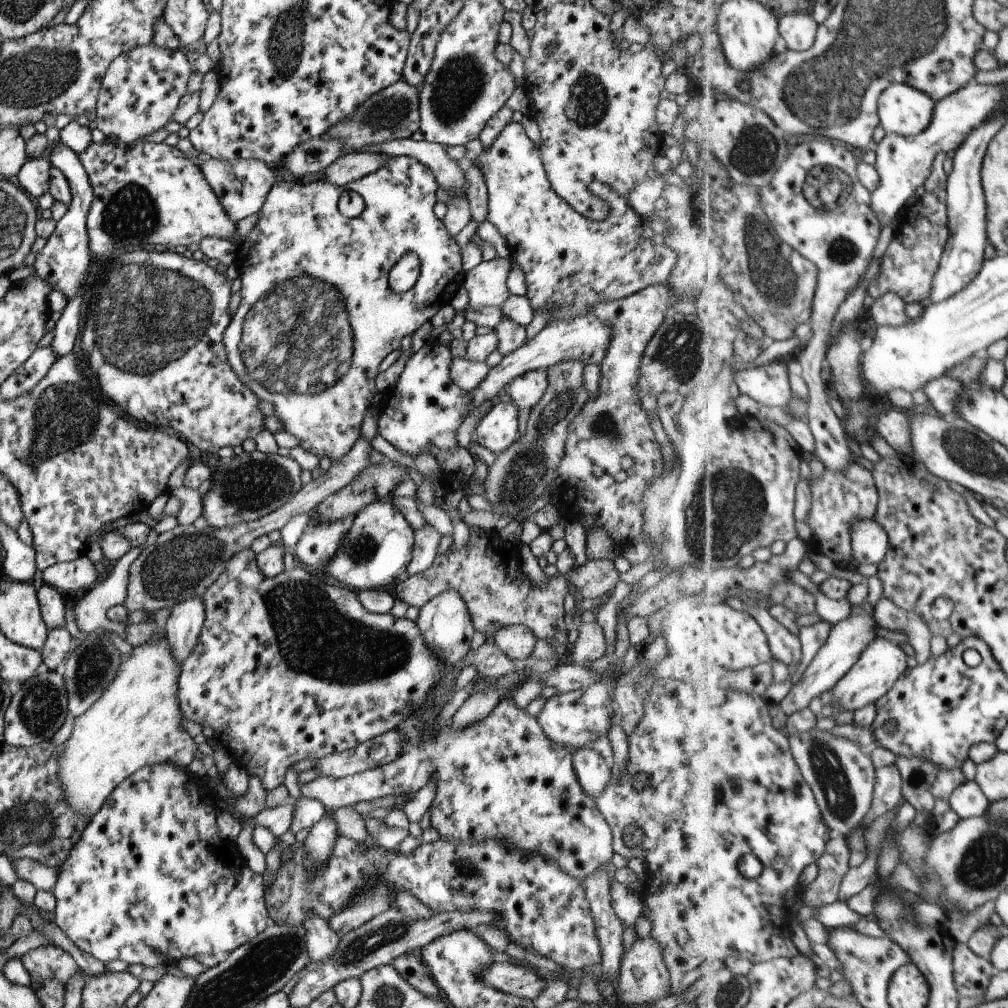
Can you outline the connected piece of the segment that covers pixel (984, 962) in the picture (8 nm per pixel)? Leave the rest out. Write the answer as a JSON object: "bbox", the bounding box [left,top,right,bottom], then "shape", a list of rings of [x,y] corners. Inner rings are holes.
{"bbox":[955,943,997,998],"shape":[[[956,943],[955,984],[960,998],[983,996],[990,987],[991,979],[997,974],[992,962],[979,956],[969,944]]]}

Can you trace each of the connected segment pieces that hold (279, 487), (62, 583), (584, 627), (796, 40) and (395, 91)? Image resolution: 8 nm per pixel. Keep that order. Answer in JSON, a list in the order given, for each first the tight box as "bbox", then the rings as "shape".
[{"bbox":[201,449,302,529],"shape":[[[256,449],[249,454],[242,452],[239,456],[220,461],[216,469],[210,472],[208,480],[211,480],[209,482],[211,486],[202,498],[201,516],[211,528],[217,529],[263,518],[273,510],[277,510],[279,506],[283,506],[285,502],[289,502],[289,498],[295,496],[295,493],[302,487],[299,474],[301,474],[301,469],[293,459],[277,455],[277,453],[264,454]]]},{"bbox":[40,557,97,597],"shape":[[[87,557],[55,563],[42,571],[40,582],[58,590],[64,597],[76,590],[87,592],[96,583],[97,571]]]},{"bbox":[570,622,609,665],"shape":[[[585,622],[577,626],[579,636],[573,643],[573,650],[570,655],[570,662],[582,665],[585,661],[593,662],[600,658],[604,653],[608,653],[609,649],[605,645],[605,638],[601,627],[595,622]]]},{"bbox":[779,12,820,51],"shape":[[[798,12],[779,17],[779,32],[782,45],[795,51],[809,50],[816,41],[820,24],[815,22],[812,12]]]},{"bbox":[321,78,419,153],"shape":[[[401,78],[395,84],[369,96],[367,100],[363,100],[351,116],[333,124],[321,138],[323,140],[341,140],[343,146],[347,148],[347,150],[343,150],[344,153],[366,149],[368,146],[390,140],[405,139],[419,128],[418,104],[418,87],[407,84]]]}]

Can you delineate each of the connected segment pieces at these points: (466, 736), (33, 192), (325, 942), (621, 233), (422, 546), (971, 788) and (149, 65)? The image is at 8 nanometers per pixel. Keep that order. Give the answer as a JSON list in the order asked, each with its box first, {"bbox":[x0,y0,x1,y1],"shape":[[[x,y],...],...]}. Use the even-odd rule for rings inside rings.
[{"bbox":[298,686,613,882],"shape":[[[439,686],[429,688],[429,696],[427,696],[415,710],[411,710],[411,714],[395,728],[395,730],[401,734],[401,752],[399,752],[399,756],[397,756],[393,762],[387,762],[387,764],[383,764],[383,766],[377,766],[377,768],[371,768],[371,770],[355,773],[351,776],[347,775],[345,777],[331,778],[331,776],[317,775],[306,784],[298,784],[299,792],[301,792],[300,796],[318,800],[326,810],[334,810],[339,807],[352,807],[353,804],[357,804],[357,802],[365,802],[365,800],[373,800],[373,798],[379,798],[381,796],[405,797],[405,802],[407,802],[407,800],[409,801],[413,798],[417,791],[432,780],[435,784],[435,795],[427,808],[427,812],[429,814],[431,828],[433,828],[442,839],[451,842],[467,842],[467,844],[471,844],[471,842],[481,842],[481,840],[491,838],[491,836],[499,836],[499,838],[503,836],[503,838],[507,838],[509,844],[513,844],[513,846],[515,846],[517,850],[521,850],[521,852],[539,852],[543,858],[551,858],[551,860],[555,861],[555,864],[559,865],[559,868],[561,868],[565,874],[568,874],[571,878],[575,878],[575,880],[579,880],[579,882],[583,882],[591,872],[595,872],[597,868],[607,864],[613,855],[613,840],[611,838],[610,828],[607,826],[607,822],[604,820],[603,816],[601,816],[599,810],[597,810],[594,799],[588,794],[585,794],[585,792],[582,791],[581,786],[579,786],[577,776],[575,776],[575,773],[573,772],[572,755],[570,754],[570,751],[568,751],[567,748],[560,747],[559,744],[553,744],[553,742],[543,734],[541,726],[537,724],[535,715],[531,716],[531,714],[527,714],[523,708],[516,707],[513,704],[514,692],[507,692],[501,696],[497,704],[493,707],[493,710],[491,710],[483,720],[479,720],[479,722],[475,722],[475,724],[471,724],[471,726],[465,726],[463,730],[457,730],[457,732],[453,732],[453,730],[448,727],[438,728],[438,731],[434,732],[436,718],[439,712],[433,716],[434,718],[430,722],[425,722],[423,720],[422,713],[427,701],[430,702],[434,699],[438,689]]]},{"bbox":[16,155,51,201],"shape":[[[39,155],[25,161],[20,172],[16,174],[17,184],[20,184],[21,189],[34,201],[43,192],[48,192],[49,168],[51,168],[49,161]]]},{"bbox":[300,915,339,962],"shape":[[[319,915],[315,918],[309,916],[301,922],[300,926],[305,930],[303,944],[305,944],[305,950],[307,950],[310,960],[325,962],[325,960],[329,960],[329,956],[335,954],[339,934],[327,926],[326,920],[319,918]]]},{"bbox":[473,121,682,324],"shape":[[[509,121],[491,142],[491,148],[482,150],[473,164],[481,170],[487,190],[486,219],[504,238],[507,247],[524,274],[525,298],[533,310],[551,309],[545,324],[553,320],[585,316],[593,312],[593,306],[605,300],[619,300],[645,288],[671,280],[680,273],[682,263],[667,246],[655,245],[650,239],[641,238],[642,225],[639,216],[628,202],[617,196],[606,184],[593,180],[587,190],[603,200],[609,210],[603,220],[589,220],[575,212],[567,202],[559,198],[547,182],[541,164],[538,146],[535,146],[518,122]]]},{"bbox":[403,524,439,576],"shape":[[[429,524],[414,531],[411,558],[403,576],[418,576],[431,566],[431,562],[436,556],[439,538],[439,533]]]},{"bbox":[948,780,992,819],"shape":[[[975,780],[966,781],[965,784],[956,788],[948,802],[950,808],[961,819],[983,816],[992,804]]]},{"bbox":[95,42,190,144],"shape":[[[152,42],[139,45],[127,52],[119,53],[111,59],[107,70],[102,76],[97,95],[95,124],[104,140],[111,144],[131,144],[144,136],[163,128],[171,121],[171,116],[179,104],[179,99],[186,93],[189,80],[190,61],[177,48],[162,48]]]}]

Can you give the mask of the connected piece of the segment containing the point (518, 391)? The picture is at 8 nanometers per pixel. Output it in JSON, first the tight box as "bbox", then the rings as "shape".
{"bbox":[505,371,547,409],"shape":[[[529,371],[511,380],[505,391],[517,409],[531,409],[539,402],[545,388],[547,388],[547,374],[544,371]]]}

